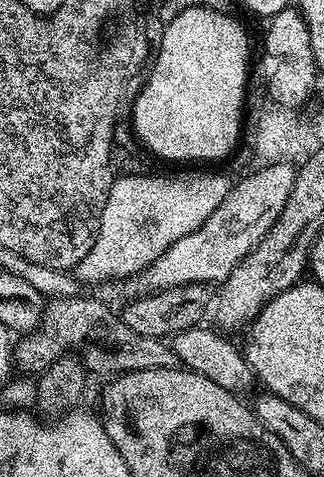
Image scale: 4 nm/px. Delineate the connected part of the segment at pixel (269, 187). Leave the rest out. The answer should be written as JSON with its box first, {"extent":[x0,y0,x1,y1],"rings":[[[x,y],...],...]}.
{"extent":[121,162,296,297],"rings":[[[267,162],[261,167],[264,168],[241,177],[239,181],[236,179],[221,206],[217,206],[217,210],[213,210],[213,214],[209,214],[193,234],[177,238],[177,242],[173,242],[173,246],[169,246],[169,250],[165,250],[165,254],[161,254],[161,258],[154,260],[148,268],[126,277],[121,284],[124,297],[146,296],[186,284],[222,285],[237,265],[259,245],[273,222],[277,222],[293,190],[296,165]]]}

